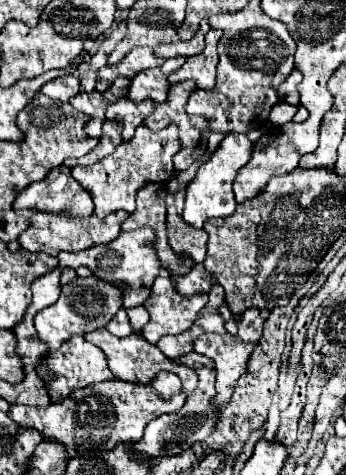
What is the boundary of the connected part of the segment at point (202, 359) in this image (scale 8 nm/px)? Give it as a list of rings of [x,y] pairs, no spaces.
[[[195,352],[180,355],[176,359],[172,359],[172,363],[178,365],[186,365],[190,369],[194,369],[198,373],[198,387],[194,389],[194,393],[190,393],[186,397],[186,403],[174,411],[174,413],[166,413],[160,415],[158,419],[154,419],[146,431],[144,437],[132,445],[132,451],[146,459],[158,459],[158,457],[166,457],[166,455],[180,455],[182,451],[190,449],[194,443],[204,441],[216,427],[218,423],[218,415],[220,411],[214,411],[214,363],[208,357],[202,356]]]

